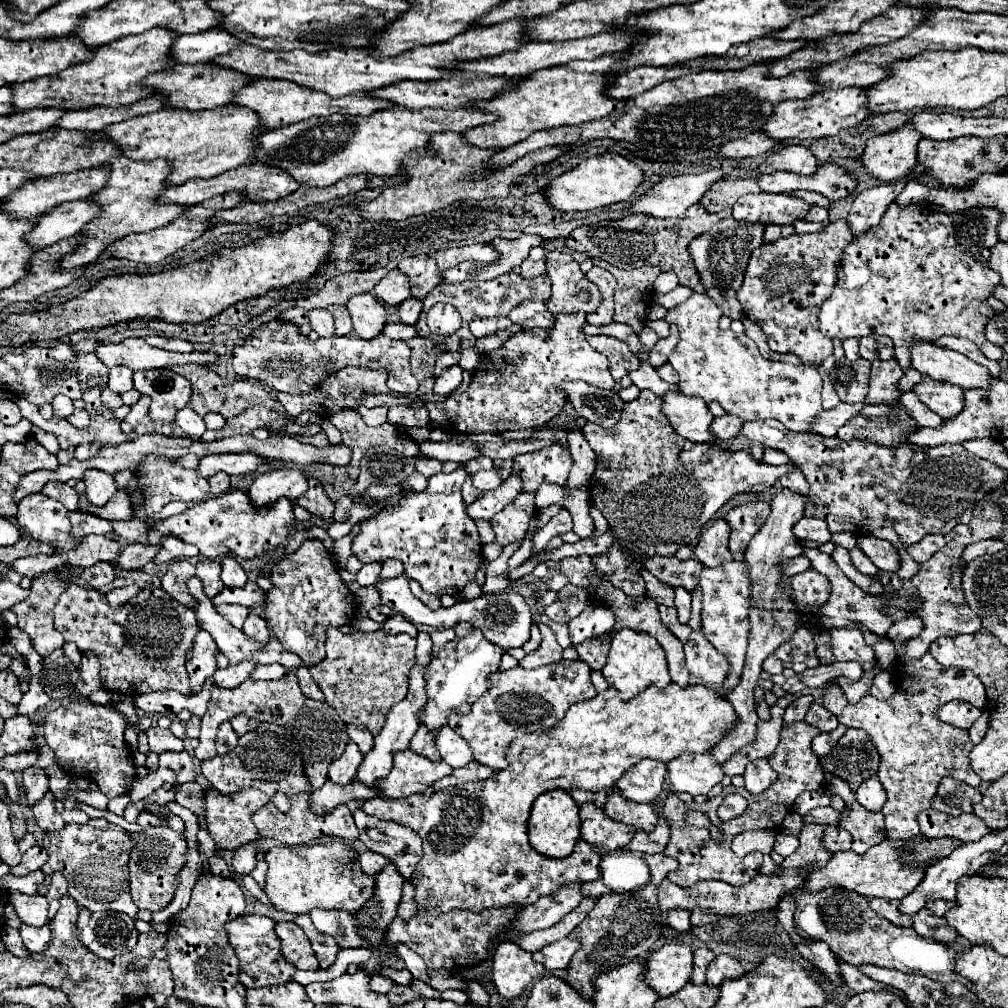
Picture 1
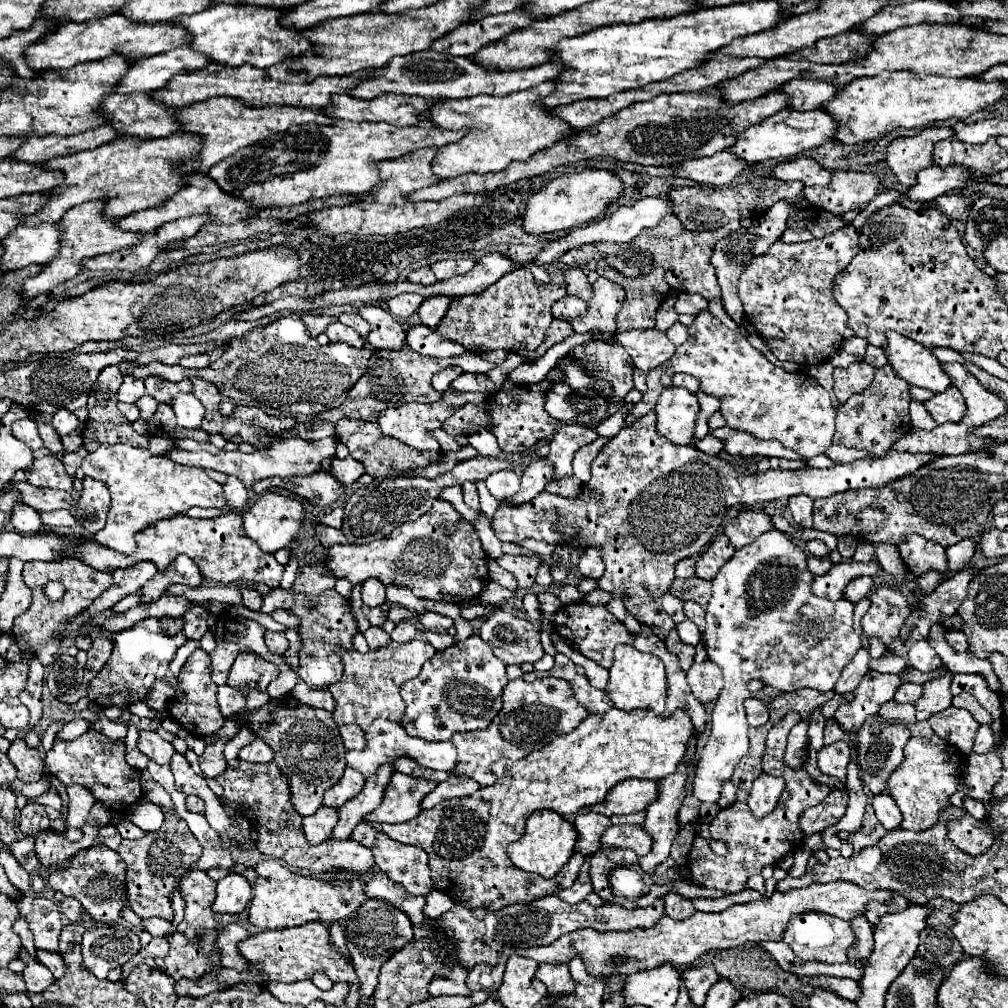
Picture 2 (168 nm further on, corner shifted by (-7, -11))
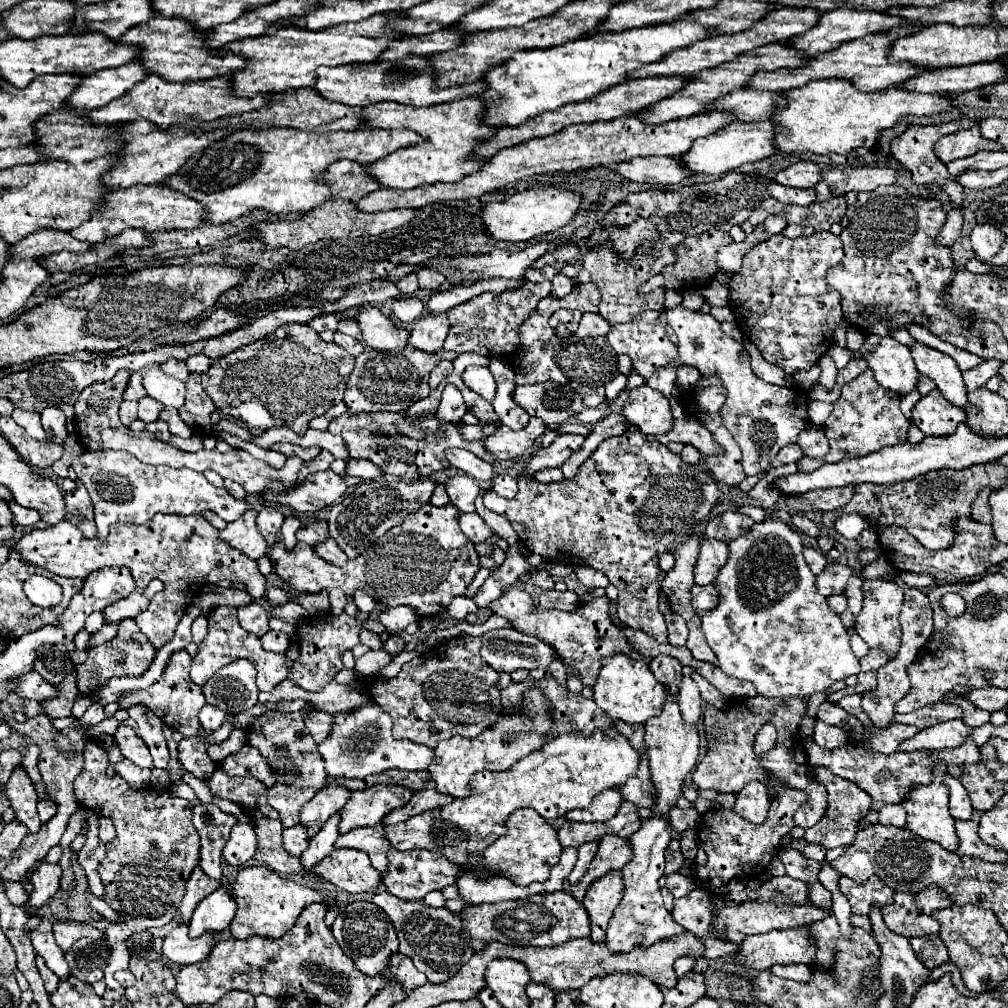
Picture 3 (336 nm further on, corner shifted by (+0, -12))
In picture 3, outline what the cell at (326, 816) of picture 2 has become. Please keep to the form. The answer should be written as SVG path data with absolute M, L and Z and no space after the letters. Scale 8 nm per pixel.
M304 824L286 828L282 836L284 836L284 848L294 856L300 856L308 848L310 838L308 838L308 828Z

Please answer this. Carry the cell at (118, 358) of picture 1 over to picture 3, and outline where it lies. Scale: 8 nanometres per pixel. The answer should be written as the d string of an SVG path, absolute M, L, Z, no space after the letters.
M292 322L276 328L274 332L252 344L246 344L244 348L238 348L236 352L218 358L210 366L210 370L202 374L202 386L222 414L238 418L246 422L250 428L268 430L272 426L288 426L294 432L302 434L308 430L308 422L314 416L320 416L334 404L342 402L346 380L352 368L354 358L346 354L344 348L340 348L334 342L320 340L320 336L310 326Z

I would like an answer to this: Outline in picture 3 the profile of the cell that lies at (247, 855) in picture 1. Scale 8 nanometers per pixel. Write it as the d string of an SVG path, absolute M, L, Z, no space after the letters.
M220 886L212 894L208 894L192 914L190 920L190 936L200 936L206 930L220 932L224 930L236 914L236 900L230 890Z

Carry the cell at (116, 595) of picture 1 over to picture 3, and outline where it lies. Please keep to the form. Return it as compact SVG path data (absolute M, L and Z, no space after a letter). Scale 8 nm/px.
M112 622L112 624L104 624L96 634L90 636L90 642L88 642L88 648L94 648L94 646L102 646L102 644L108 644L110 640L114 640L116 636L116 630L118 630L118 622Z

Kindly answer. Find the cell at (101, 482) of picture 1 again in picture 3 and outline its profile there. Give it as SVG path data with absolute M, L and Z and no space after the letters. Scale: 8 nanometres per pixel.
M76 480L76 490L68 492L64 500L66 500L66 520L72 522L86 538L94 538L96 536L94 508L84 484Z

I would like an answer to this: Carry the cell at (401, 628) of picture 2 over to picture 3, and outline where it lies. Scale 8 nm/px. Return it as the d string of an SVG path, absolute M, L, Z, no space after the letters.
M396 606L396 608L388 608L380 614L380 622L386 626L388 634L398 634L402 632L408 624L416 622L418 616L416 612L412 612L412 608L408 606Z

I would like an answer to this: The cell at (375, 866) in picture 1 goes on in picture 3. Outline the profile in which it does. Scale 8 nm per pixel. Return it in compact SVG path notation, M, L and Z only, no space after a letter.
M386 888L374 892L370 902L390 916L400 940L400 952L412 958L414 966L426 974L428 982L442 984L456 974L456 966L464 964L464 928L456 914L446 908L430 908L422 900L400 900Z

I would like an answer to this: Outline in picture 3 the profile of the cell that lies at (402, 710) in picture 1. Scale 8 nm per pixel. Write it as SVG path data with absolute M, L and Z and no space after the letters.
M336 812L326 824L324 828L310 840L310 846L302 852L300 860L306 868L312 868L314 864L318 864L324 856L328 856L334 850L334 842L340 836L338 832L338 822L340 822L340 812Z

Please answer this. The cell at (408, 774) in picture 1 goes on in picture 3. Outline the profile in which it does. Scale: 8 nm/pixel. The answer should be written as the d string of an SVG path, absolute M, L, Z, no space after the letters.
M374 784L366 790L352 792L352 798L342 808L340 834L362 828L362 826L378 826L386 818L388 812L408 804L412 798L410 788L394 786L394 784Z

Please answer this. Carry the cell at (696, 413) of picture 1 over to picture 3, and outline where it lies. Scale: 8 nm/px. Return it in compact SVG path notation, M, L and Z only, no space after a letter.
M646 384L630 392L620 392L620 396L610 402L610 408L614 412L620 410L646 436L666 434L674 426L670 398L666 398L658 390L648 388Z

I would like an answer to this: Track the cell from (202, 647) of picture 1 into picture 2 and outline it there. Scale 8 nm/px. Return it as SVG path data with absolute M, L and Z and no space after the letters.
M203 649L193 651L179 673L177 693L169 701L171 705L167 705L167 713L173 717L173 721L177 721L183 729L187 729L195 737L215 733L225 723L225 717L219 713L219 707L217 707L217 685L211 681L209 665L211 665L209 653L205 653Z

